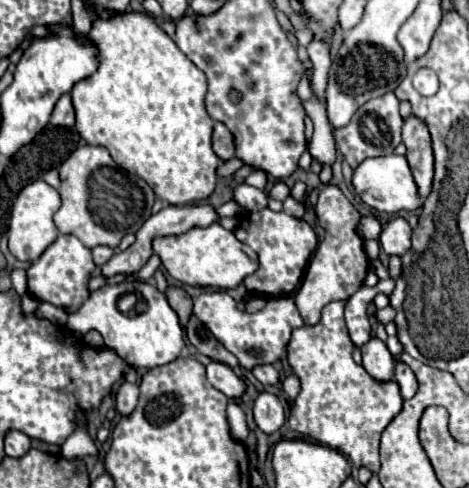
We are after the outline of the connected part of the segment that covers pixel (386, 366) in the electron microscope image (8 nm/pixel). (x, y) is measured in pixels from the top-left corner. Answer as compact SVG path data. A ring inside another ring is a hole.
M372 336L362 348L362 366L366 368L366 372L370 376L376 376L376 380L392 380L394 378L394 356L390 354L390 350L386 348L386 344Z

